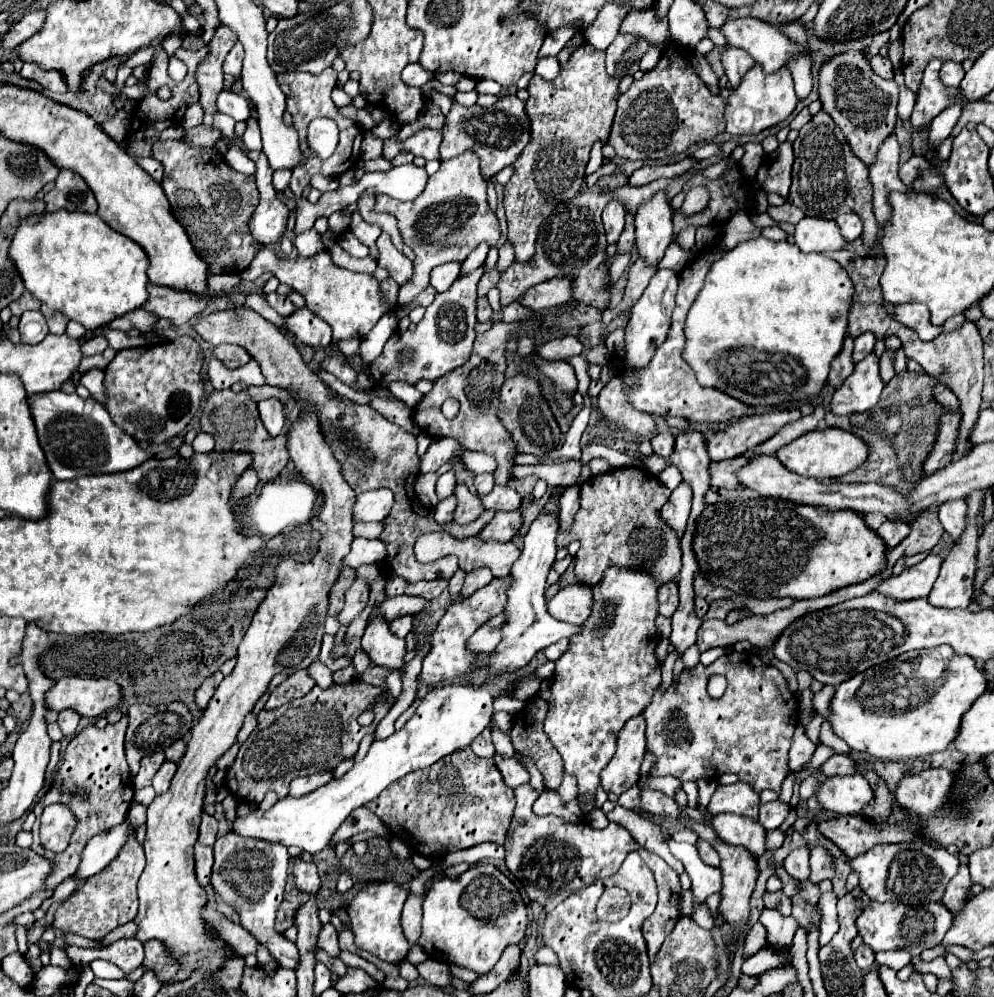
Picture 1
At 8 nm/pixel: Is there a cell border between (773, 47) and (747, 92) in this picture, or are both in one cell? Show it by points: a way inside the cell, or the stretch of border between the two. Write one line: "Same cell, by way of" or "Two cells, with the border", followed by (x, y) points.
Two cells, with the border (756, 63), (760, 64), (760, 67), (763, 67), (767, 74), (779, 71), (779, 68), (787, 65), (792, 74), (796, 95), (800, 101)

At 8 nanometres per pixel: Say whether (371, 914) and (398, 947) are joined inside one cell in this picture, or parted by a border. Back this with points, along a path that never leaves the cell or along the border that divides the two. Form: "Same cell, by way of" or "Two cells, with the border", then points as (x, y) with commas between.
Same cell, by way of (380, 930)

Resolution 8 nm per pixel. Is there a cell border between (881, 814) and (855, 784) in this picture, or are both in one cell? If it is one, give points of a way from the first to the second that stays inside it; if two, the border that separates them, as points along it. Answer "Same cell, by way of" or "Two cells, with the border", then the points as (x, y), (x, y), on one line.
Two cells, with the border (861, 772), (862, 775), (869, 781), (869, 784), (871, 784), (871, 788), (875, 791), (874, 800), (862, 811), (862, 813)

